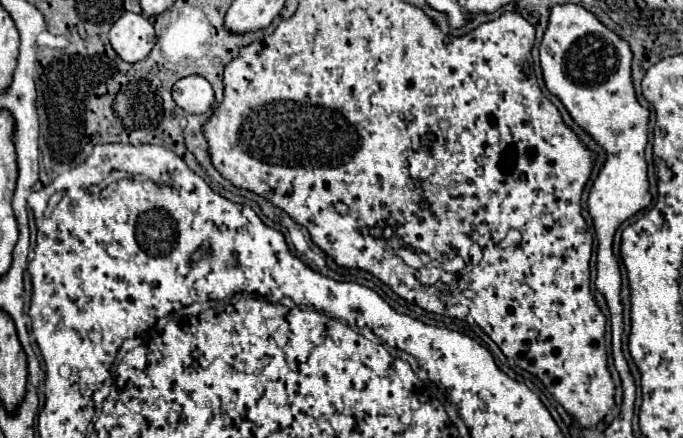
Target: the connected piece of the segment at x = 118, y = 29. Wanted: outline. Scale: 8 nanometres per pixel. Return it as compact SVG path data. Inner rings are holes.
M124 13L110 29L110 45L126 63L138 63L146 59L154 43L154 27L144 15Z

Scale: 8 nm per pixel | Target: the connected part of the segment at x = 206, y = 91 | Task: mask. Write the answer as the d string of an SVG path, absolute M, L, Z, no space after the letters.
M198 75L180 79L176 87L172 89L172 95L174 95L176 105L192 115L208 113L214 103L214 91L210 83Z

